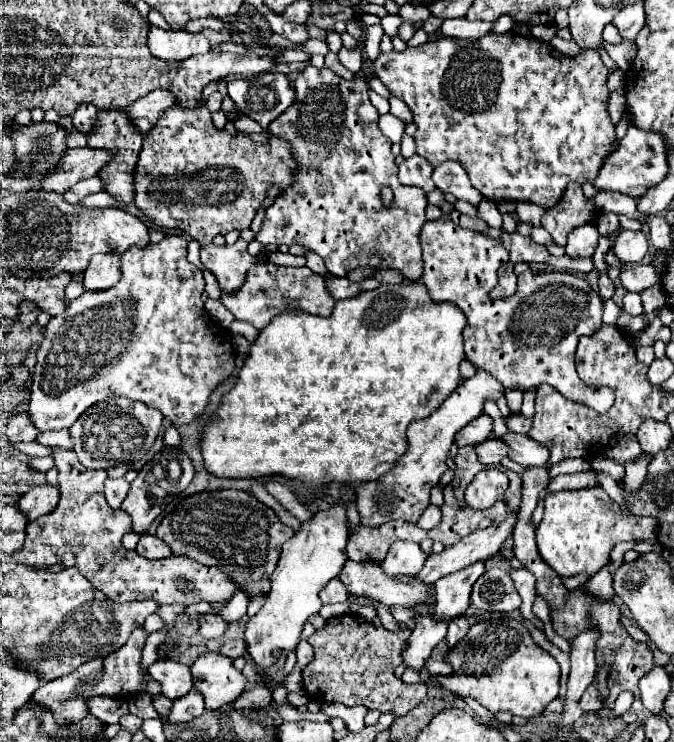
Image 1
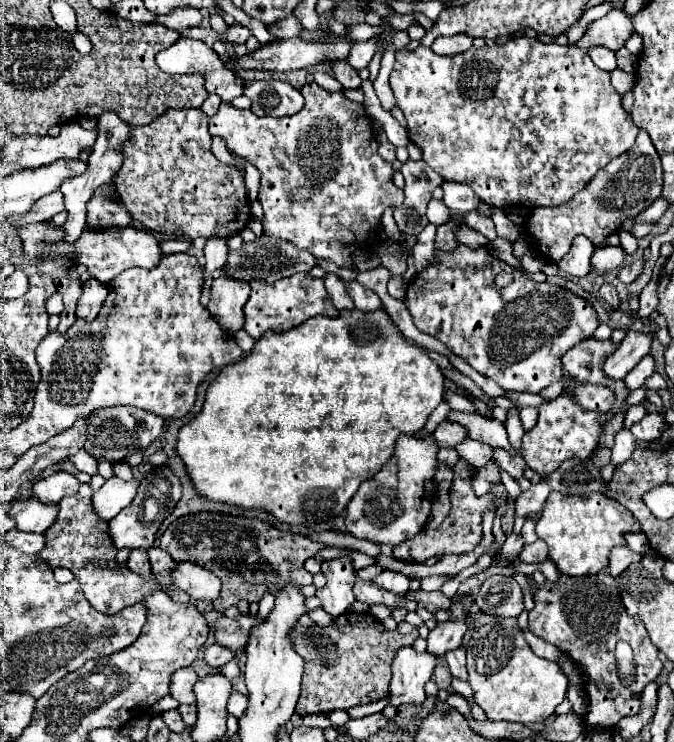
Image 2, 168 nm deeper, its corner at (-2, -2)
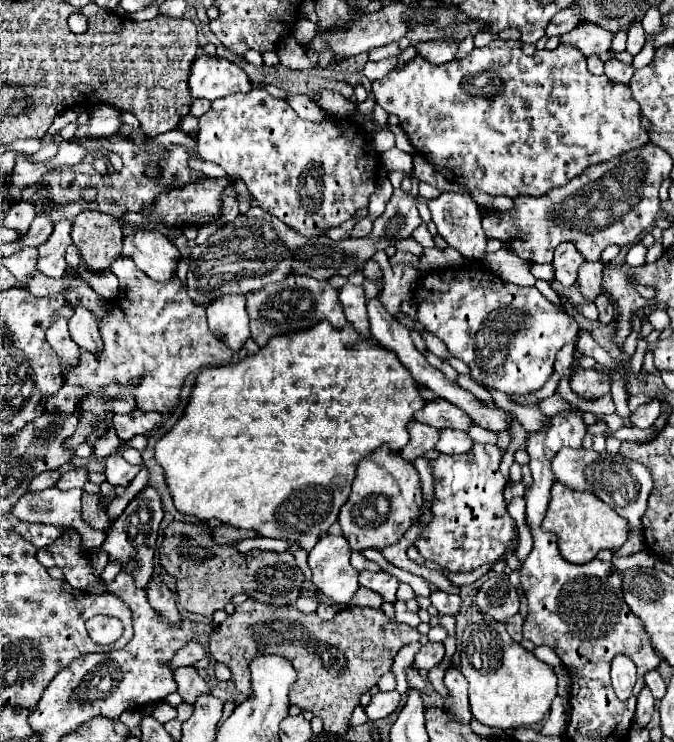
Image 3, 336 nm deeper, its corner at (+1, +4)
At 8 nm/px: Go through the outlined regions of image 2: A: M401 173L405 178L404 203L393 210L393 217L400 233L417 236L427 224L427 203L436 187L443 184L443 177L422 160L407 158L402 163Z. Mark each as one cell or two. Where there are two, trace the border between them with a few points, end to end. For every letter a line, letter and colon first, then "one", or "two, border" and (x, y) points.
A: one

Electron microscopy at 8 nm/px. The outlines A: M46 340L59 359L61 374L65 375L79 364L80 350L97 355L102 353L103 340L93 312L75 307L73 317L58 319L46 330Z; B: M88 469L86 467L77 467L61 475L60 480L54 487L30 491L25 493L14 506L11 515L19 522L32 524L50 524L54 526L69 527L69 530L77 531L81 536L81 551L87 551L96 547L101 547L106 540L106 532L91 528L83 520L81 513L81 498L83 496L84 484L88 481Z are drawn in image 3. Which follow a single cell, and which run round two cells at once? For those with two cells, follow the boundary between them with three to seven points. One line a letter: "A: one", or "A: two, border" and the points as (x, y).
A: two, border (68, 321), (69, 336), (80, 349)
B: two, border (55, 487), (62, 490), (75, 487), (81, 490)

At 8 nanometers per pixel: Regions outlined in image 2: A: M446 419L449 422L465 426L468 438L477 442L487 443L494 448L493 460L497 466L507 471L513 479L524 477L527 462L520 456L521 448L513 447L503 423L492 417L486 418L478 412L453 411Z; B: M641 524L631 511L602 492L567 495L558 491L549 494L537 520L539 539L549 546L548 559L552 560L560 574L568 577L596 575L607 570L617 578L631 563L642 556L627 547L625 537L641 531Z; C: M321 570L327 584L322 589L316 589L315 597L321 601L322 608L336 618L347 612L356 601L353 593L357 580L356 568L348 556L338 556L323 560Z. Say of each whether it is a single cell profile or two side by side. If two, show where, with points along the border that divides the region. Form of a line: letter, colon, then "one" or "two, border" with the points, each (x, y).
A: two, border (494, 448), (504, 448), (511, 454), (519, 456)
B: two, border (626, 546), (616, 546), (609, 553), (607, 569)
C: one

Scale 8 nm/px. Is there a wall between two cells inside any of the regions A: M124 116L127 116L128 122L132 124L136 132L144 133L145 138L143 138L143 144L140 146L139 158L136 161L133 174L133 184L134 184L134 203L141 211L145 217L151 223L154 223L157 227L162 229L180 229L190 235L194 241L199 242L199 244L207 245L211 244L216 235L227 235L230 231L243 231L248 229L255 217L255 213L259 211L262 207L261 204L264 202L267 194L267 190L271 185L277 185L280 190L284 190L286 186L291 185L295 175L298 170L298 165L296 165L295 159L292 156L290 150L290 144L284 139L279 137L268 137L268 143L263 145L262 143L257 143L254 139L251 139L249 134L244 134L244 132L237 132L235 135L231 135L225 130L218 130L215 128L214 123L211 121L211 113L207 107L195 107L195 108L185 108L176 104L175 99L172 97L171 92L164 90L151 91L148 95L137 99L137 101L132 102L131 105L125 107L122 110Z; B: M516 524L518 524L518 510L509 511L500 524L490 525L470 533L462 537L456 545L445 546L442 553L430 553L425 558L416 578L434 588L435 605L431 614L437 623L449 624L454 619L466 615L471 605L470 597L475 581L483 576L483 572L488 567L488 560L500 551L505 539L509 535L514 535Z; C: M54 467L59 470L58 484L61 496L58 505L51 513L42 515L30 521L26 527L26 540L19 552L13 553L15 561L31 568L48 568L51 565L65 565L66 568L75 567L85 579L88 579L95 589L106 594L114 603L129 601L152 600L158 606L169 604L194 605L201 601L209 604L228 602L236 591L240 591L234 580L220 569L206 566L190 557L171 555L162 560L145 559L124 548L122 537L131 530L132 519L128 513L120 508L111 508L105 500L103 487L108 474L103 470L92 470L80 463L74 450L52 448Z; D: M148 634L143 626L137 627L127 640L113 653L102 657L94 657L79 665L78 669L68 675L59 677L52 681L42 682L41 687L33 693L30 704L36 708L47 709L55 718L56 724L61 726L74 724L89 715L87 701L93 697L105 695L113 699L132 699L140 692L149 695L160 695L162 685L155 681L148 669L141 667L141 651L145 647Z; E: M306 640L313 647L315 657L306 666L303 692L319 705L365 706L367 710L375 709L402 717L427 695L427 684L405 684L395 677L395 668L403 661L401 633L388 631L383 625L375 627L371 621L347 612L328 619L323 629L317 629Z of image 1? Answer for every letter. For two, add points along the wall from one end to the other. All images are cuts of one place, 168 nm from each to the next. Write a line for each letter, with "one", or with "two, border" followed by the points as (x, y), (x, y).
A: two, border (176, 104), (169, 105), (155, 119), (146, 134)
B: two, border (486, 562), (478, 560), (457, 571), (450, 572), (442, 576), (433, 586)
C: one
D: one
E: one

